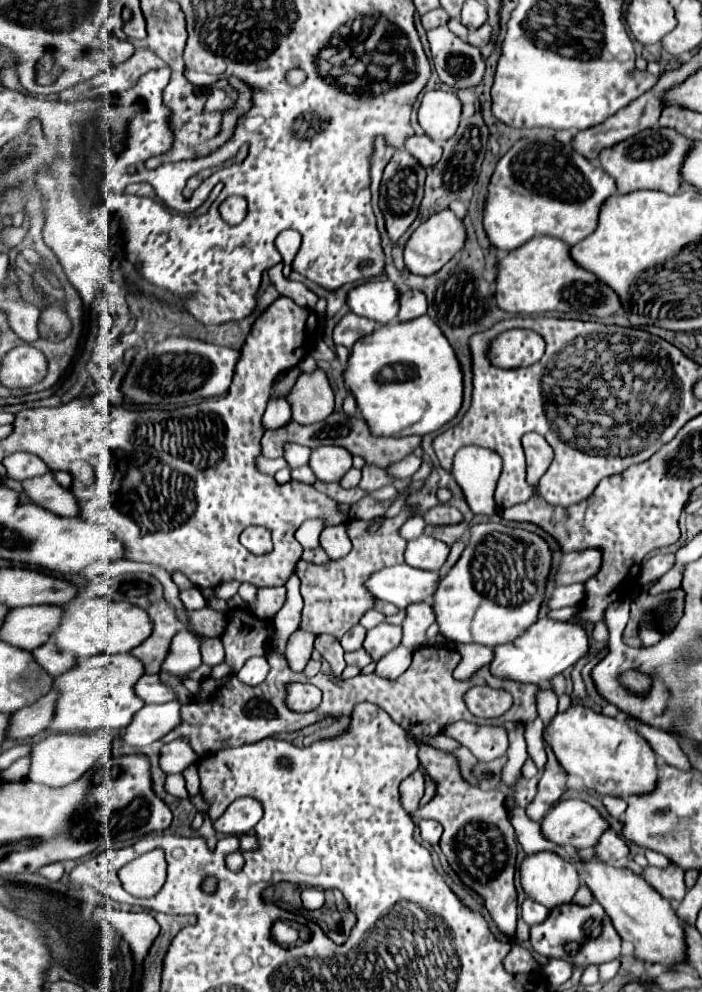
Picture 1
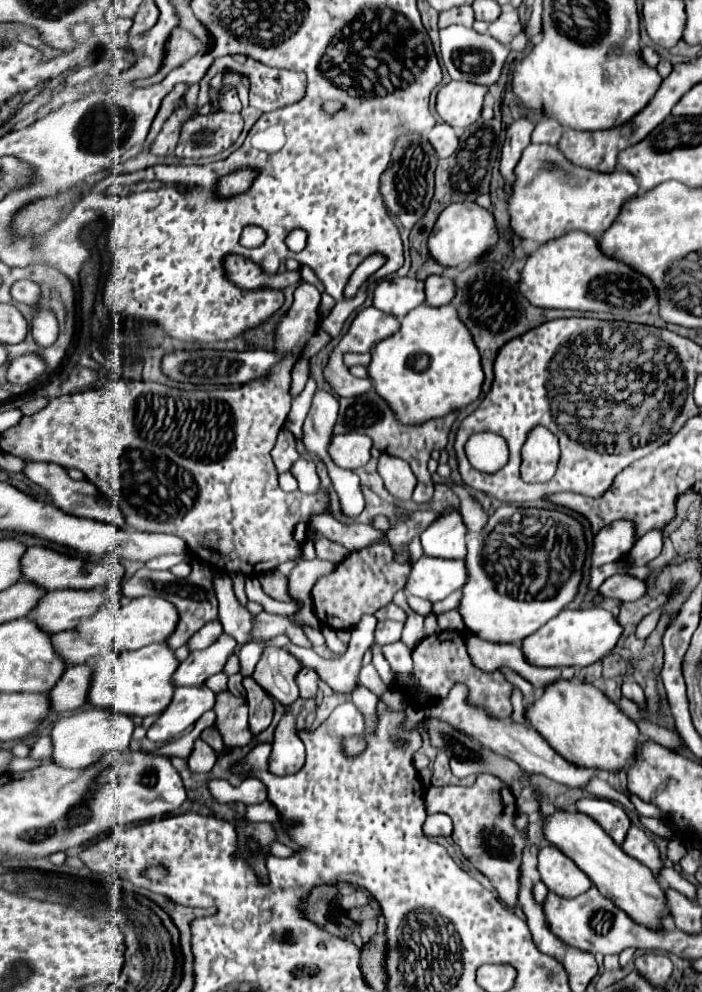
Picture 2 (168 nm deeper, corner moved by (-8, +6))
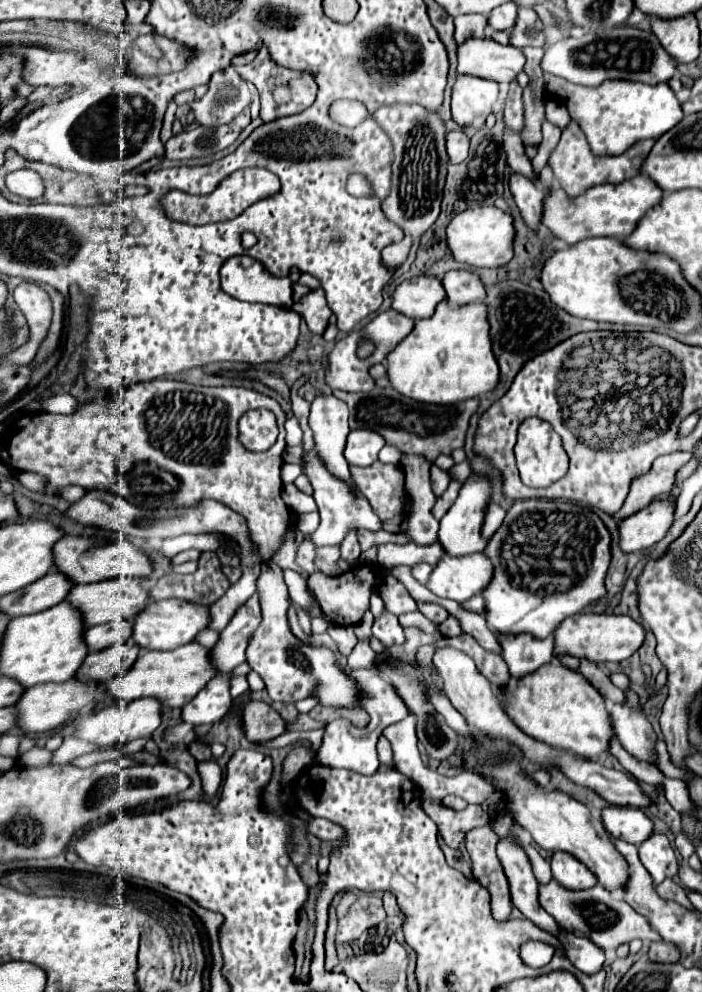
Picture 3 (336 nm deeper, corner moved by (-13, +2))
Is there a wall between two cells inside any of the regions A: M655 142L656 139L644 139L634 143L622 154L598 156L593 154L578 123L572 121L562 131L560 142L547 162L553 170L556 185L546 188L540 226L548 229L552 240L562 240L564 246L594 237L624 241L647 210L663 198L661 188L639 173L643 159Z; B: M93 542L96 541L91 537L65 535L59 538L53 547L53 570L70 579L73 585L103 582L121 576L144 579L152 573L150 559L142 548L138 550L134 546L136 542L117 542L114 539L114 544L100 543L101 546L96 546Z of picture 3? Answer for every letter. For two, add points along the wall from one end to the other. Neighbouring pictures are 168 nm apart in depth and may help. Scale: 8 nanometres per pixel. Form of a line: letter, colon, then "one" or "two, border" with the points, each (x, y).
A: two, border (638, 174), (617, 183), (598, 183), (574, 195), (570, 195), (556, 184)
B: one

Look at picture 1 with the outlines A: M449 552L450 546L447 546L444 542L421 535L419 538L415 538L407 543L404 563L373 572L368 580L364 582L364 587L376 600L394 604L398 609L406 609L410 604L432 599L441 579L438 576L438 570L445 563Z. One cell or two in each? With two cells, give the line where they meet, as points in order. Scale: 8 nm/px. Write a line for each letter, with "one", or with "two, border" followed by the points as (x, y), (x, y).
A: two, border (403, 563), (407, 563), (412, 567), (437, 572)

